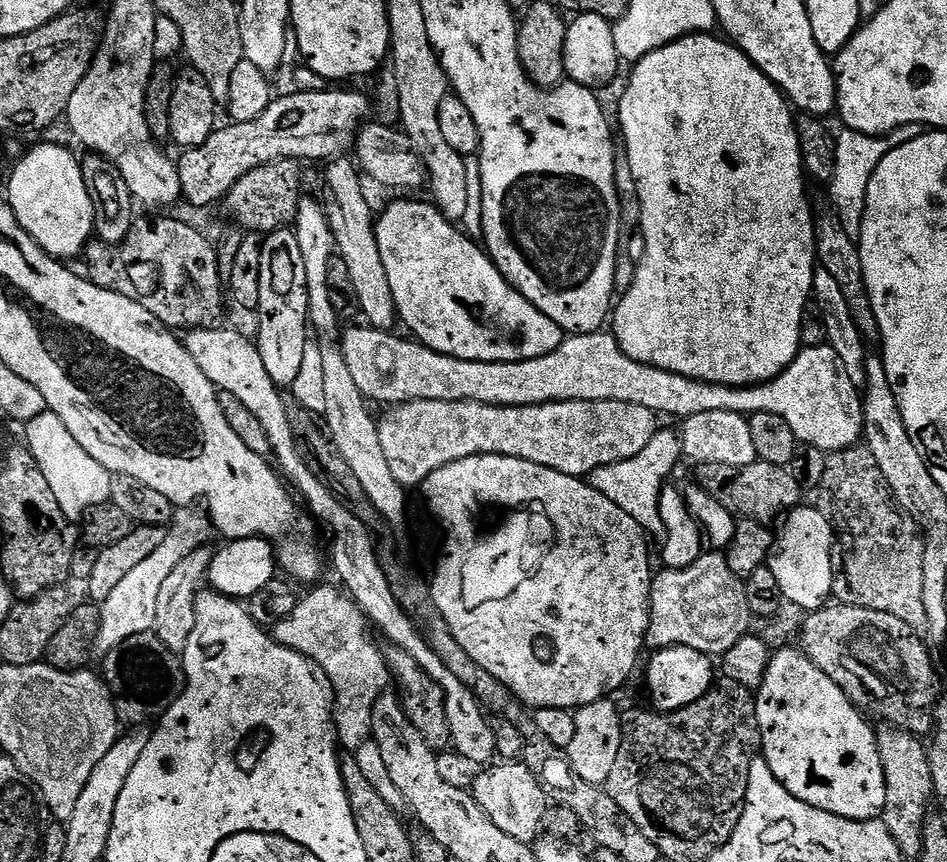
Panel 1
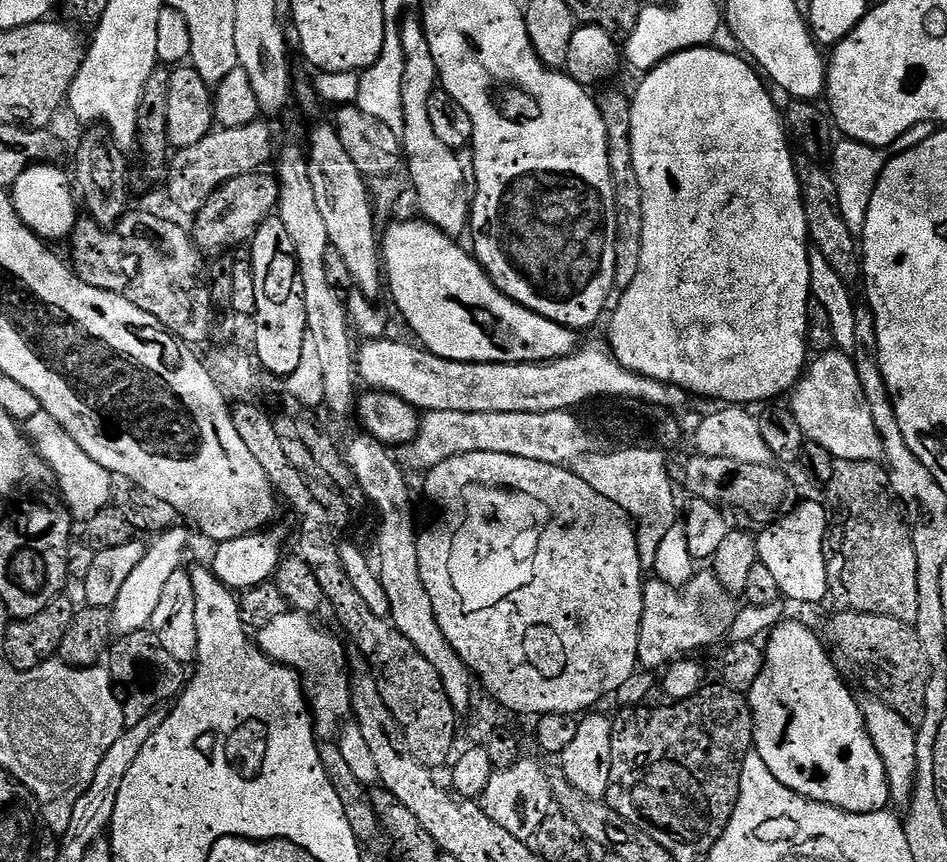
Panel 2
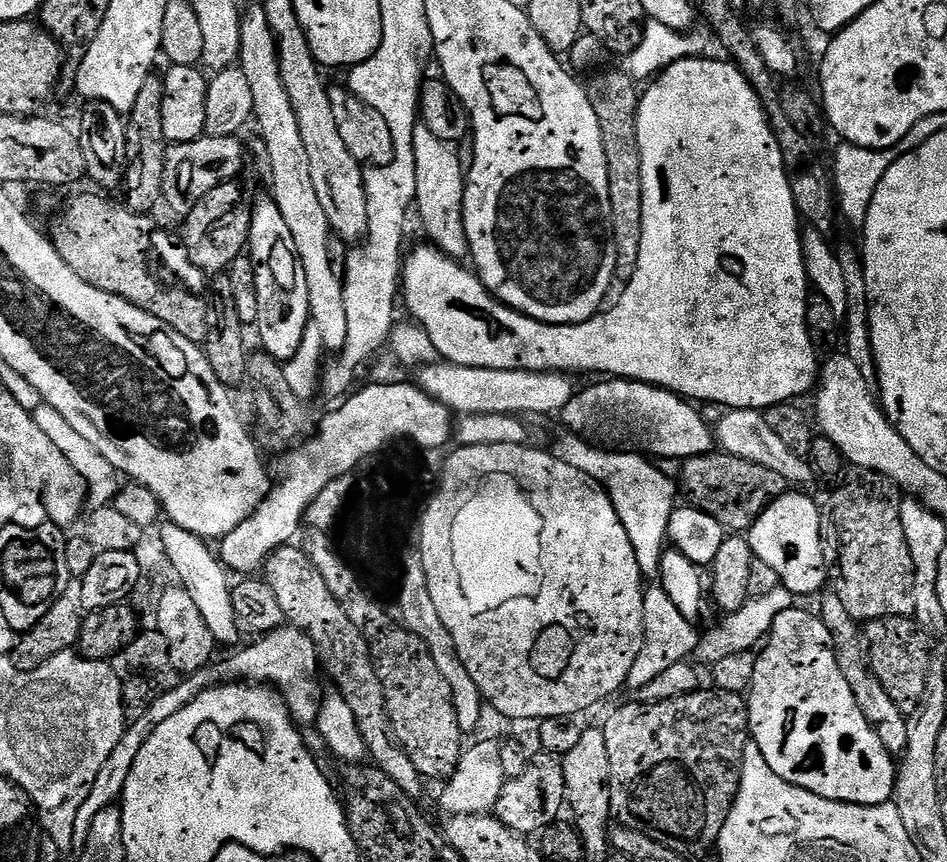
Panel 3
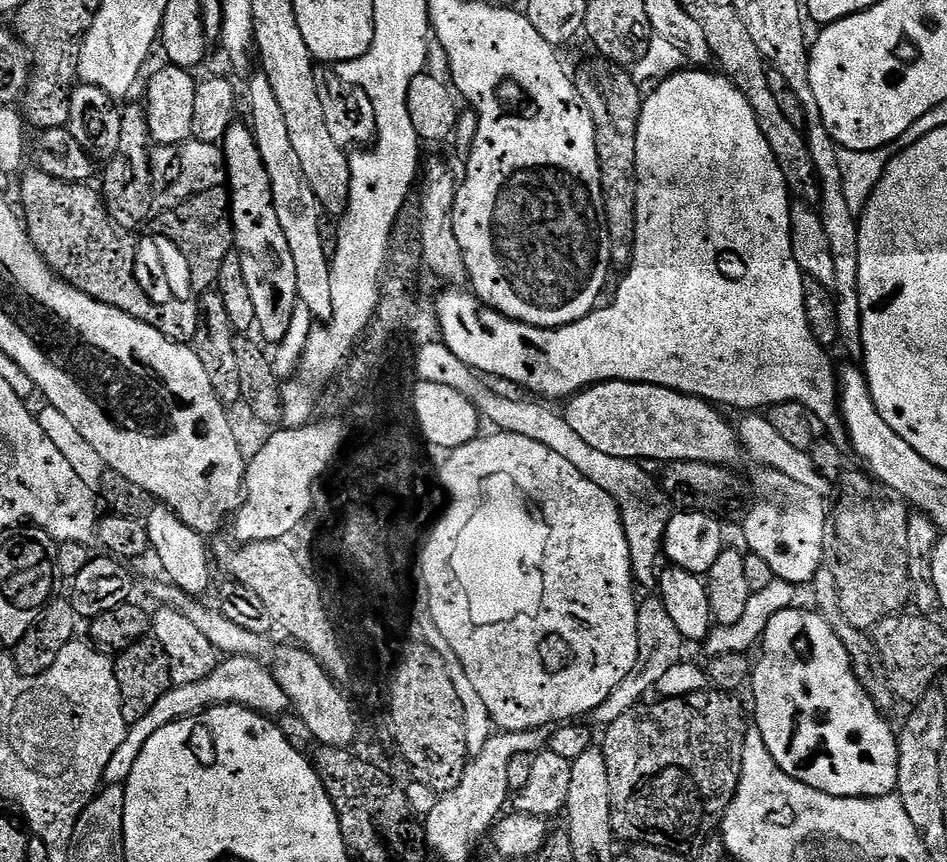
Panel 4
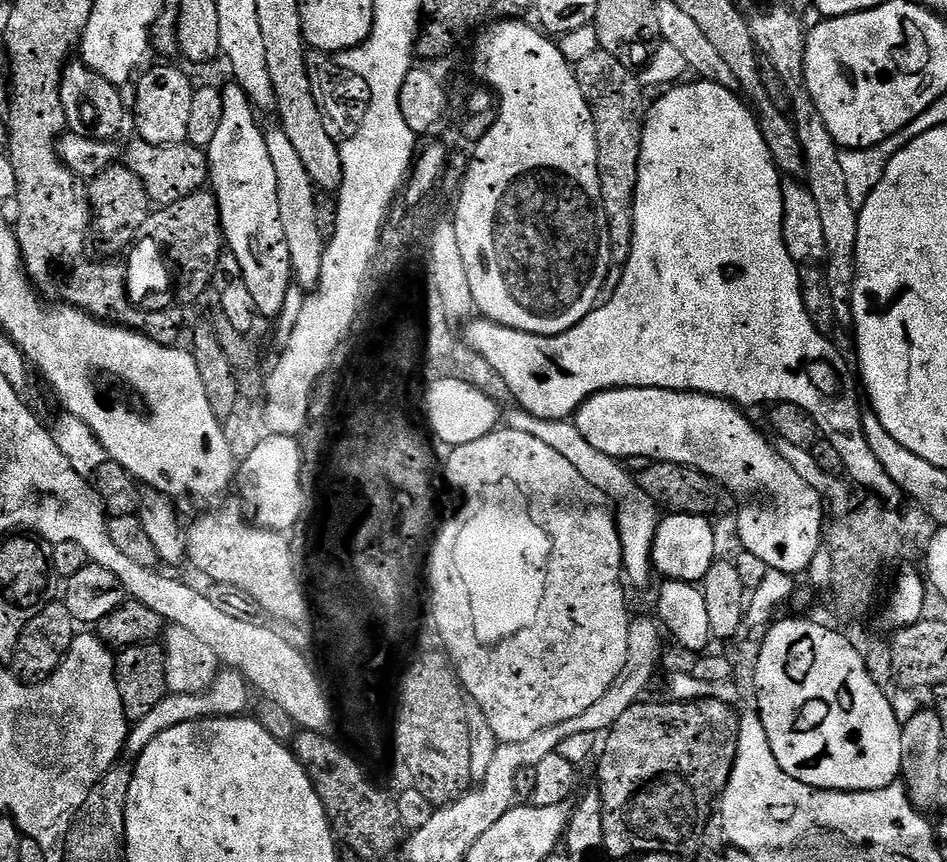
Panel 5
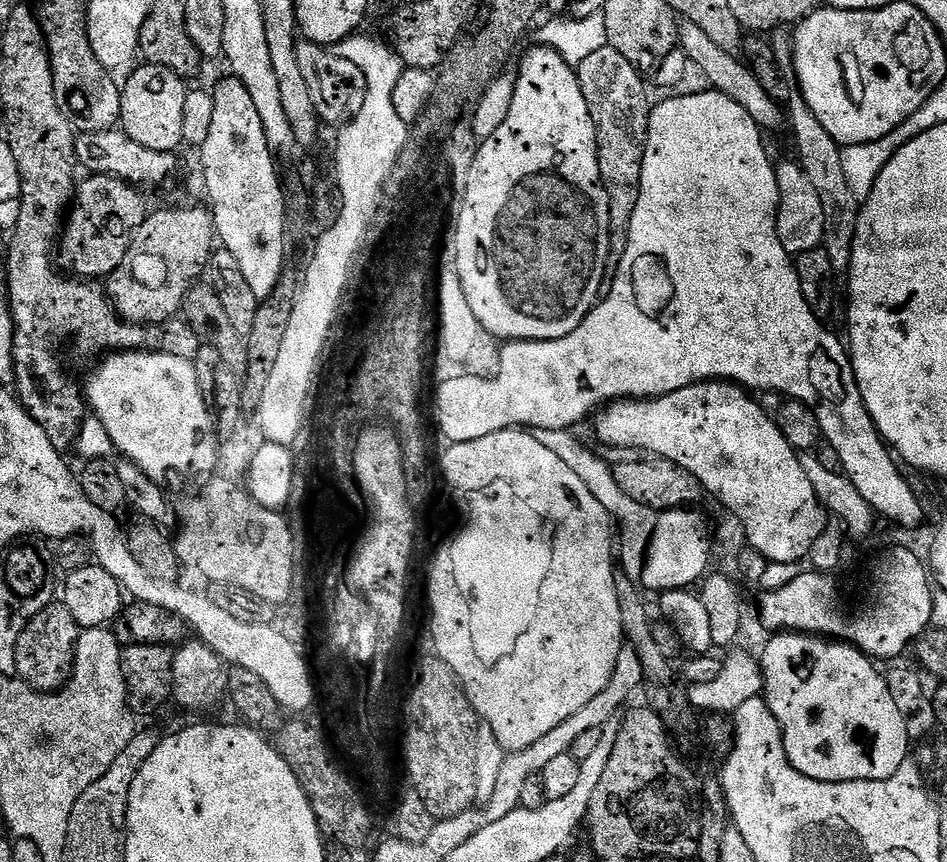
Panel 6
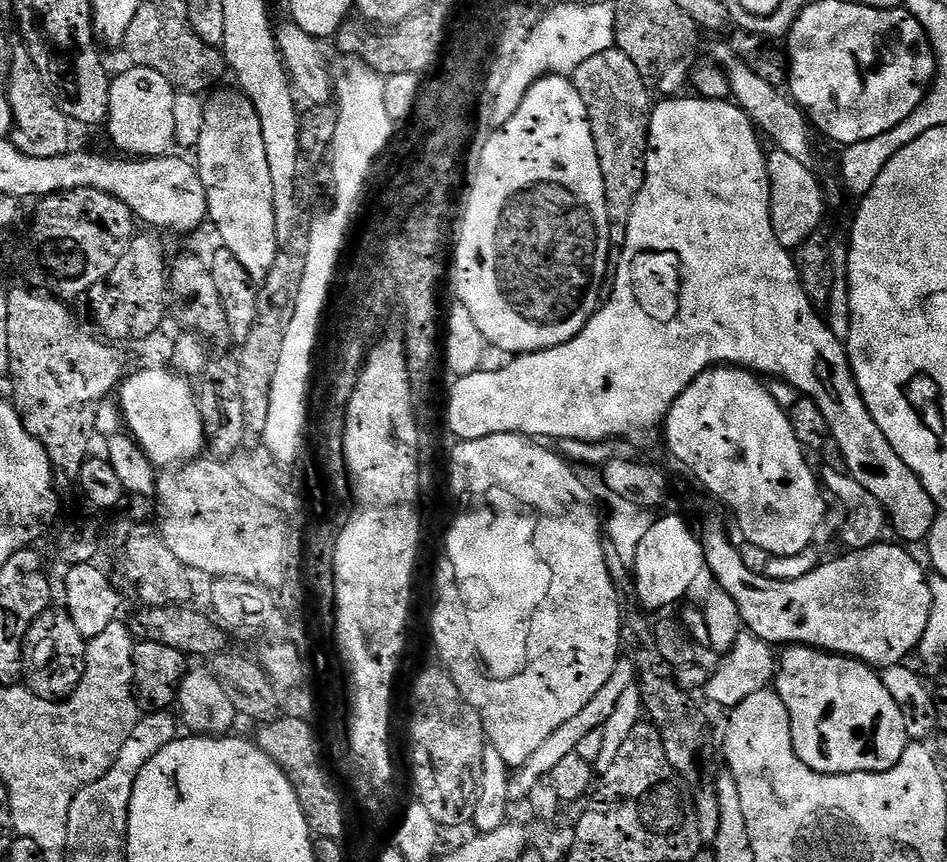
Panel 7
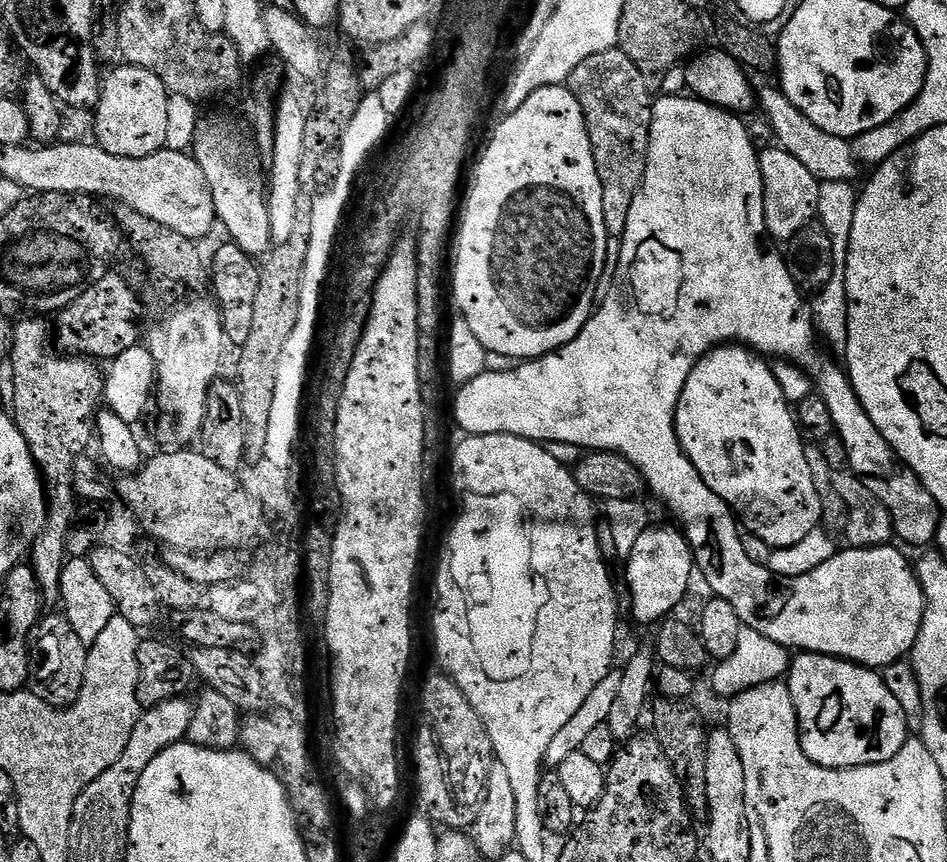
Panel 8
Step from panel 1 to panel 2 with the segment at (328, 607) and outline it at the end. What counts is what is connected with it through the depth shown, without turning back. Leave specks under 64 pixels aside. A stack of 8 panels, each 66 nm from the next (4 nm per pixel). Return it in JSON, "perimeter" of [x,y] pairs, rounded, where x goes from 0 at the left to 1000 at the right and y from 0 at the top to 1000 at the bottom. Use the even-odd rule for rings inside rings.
{"perimeter":[[[305,708],[273,729],[269,734],[268,745],[285,765],[293,766],[301,776],[310,777],[317,784],[331,840],[344,836],[353,840],[357,838],[357,824],[361,824],[365,833],[372,831],[373,790],[370,788],[370,780],[367,784],[364,744],[359,744],[353,734],[337,729],[329,718],[326,711]]]}

